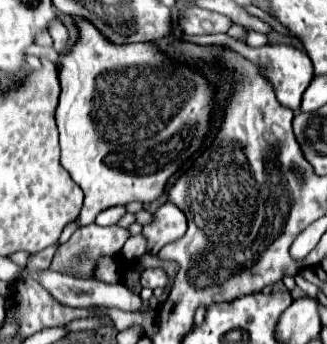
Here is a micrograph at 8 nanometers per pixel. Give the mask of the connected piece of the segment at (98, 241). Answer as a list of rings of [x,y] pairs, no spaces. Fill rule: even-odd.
[[[87,225],[79,227],[71,239],[65,245],[59,245],[51,269],[61,271],[63,267],[69,267],[77,277],[93,277],[93,271],[97,267],[97,257],[101,255],[117,255],[127,241],[127,229],[121,227],[99,227],[99,225]],[[73,255],[75,257],[73,263]]]

